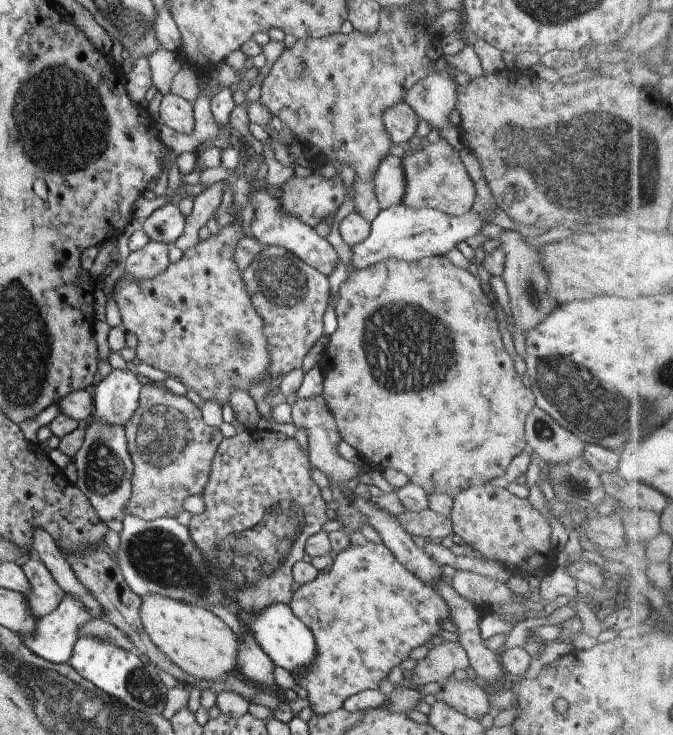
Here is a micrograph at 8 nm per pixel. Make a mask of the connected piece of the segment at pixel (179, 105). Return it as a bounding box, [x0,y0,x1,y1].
[158,93,195,135]

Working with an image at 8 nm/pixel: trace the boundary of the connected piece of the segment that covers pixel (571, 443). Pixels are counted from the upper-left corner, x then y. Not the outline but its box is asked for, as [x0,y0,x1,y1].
[524,406,584,465]

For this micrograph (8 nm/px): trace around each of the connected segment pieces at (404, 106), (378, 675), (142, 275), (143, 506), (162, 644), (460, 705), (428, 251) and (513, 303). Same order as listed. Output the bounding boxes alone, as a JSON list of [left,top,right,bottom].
[[382,101,418,149],[288,541,447,715],[125,240,170,279],[123,382,223,521],[138,595,238,679],[437,676,490,719],[349,203,486,270],[498,229,561,335]]

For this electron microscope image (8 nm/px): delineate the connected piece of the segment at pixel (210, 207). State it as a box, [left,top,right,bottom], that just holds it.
[172,182,222,252]

